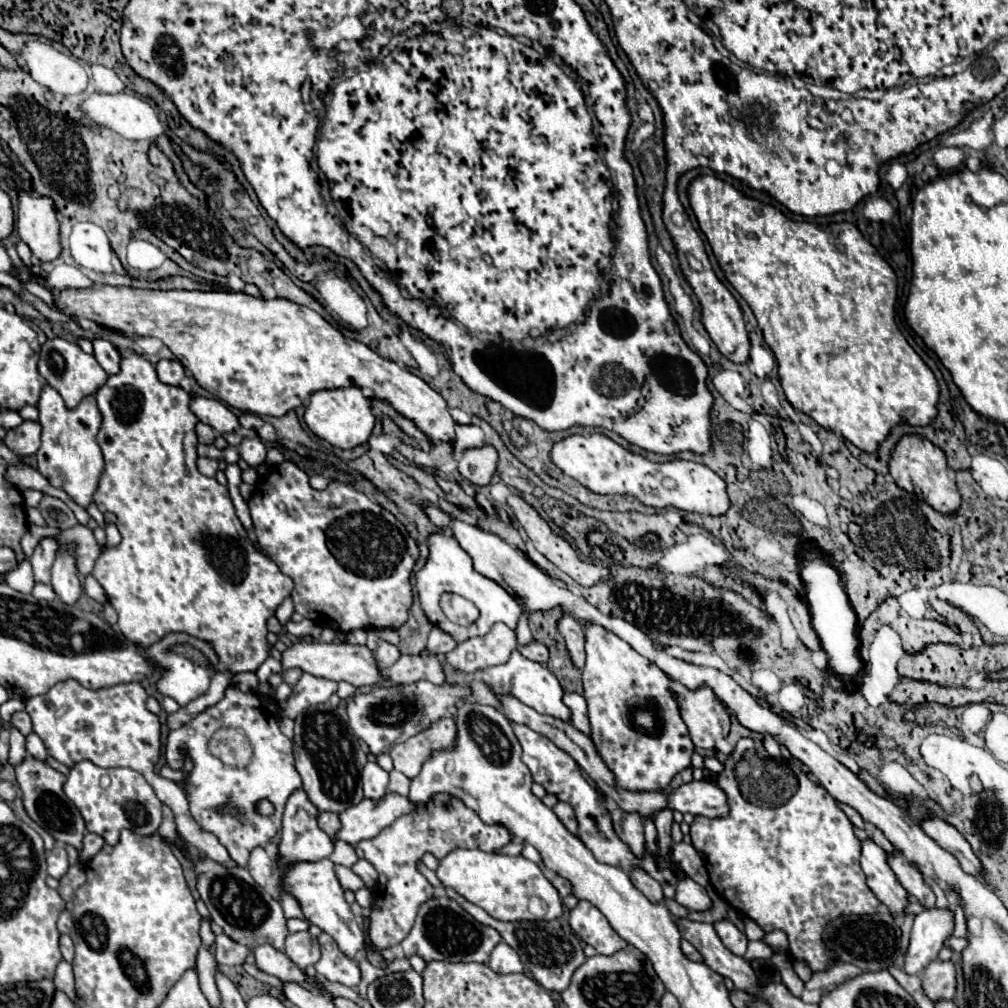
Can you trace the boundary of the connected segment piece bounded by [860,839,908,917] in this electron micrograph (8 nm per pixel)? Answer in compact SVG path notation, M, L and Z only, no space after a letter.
M870 839L862 841L860 865L866 873L872 893L890 909L894 917L906 917L908 891L902 887L902 883L886 863L886 851Z

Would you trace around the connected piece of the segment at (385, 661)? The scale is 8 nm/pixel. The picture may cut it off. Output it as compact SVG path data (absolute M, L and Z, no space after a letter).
M380 641L378 649L376 649L376 659L380 661L380 667L386 669L390 665L394 665L400 659L400 649L398 645L392 645L388 641Z

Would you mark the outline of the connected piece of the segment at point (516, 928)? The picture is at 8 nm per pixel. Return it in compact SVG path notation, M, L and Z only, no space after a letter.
M446 889L446 893L454 901L458 901L476 921L494 927L502 935L502 939L518 953L518 957L522 959L524 967L532 973L532 977L548 991L564 991L570 985L572 973L586 961L586 955L582 951L582 941L572 931L572 927L568 925L568 911L562 917L554 919L554 921L516 921L516 923L508 923L508 921L498 921L498 919L490 917L484 909L480 909L478 905L472 905L470 901L460 897L452 889Z

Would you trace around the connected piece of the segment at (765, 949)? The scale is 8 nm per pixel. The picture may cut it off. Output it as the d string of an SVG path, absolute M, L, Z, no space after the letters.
M749 941L743 957L750 963L754 959L770 959L773 954L774 950L764 941Z

